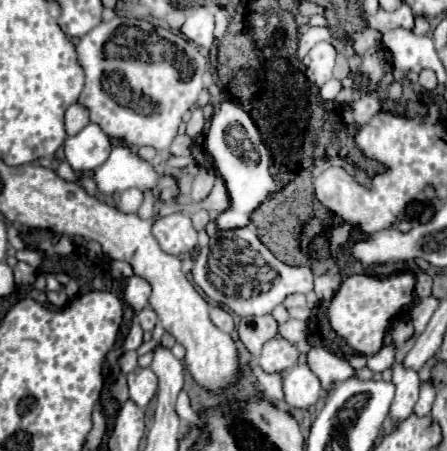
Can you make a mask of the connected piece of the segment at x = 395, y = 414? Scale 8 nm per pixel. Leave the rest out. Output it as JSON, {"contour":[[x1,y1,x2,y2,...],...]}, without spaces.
{"contour":[[398,363,392,373,392,383,396,387,394,401,390,405,390,417,394,421,406,419,418,401,418,389,420,389,420,379,414,369,404,367,404,363]]}

